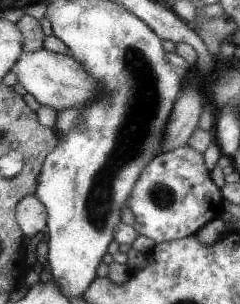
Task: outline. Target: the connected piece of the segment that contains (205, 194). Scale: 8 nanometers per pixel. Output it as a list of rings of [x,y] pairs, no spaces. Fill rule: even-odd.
[[[189,143],[156,155],[137,178],[126,206],[134,213],[137,233],[163,243],[196,235],[211,220],[224,216],[223,201],[204,166],[202,152]]]

